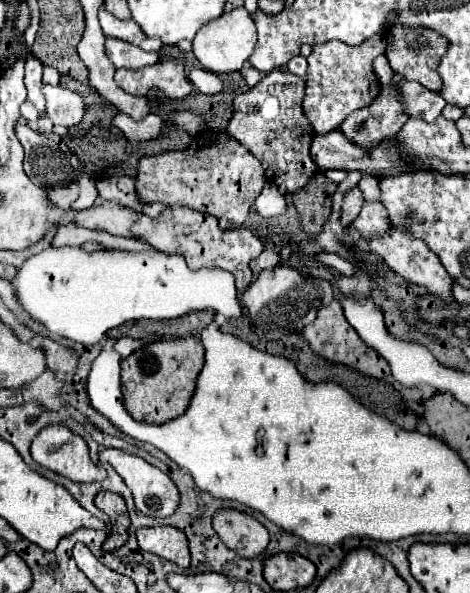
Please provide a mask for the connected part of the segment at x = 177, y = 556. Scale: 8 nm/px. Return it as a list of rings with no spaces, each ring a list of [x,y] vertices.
[[[159,526],[159,528],[139,528],[137,532],[139,548],[151,554],[157,554],[169,562],[175,562],[181,568],[189,568],[189,548],[187,538],[181,530],[173,526]]]

